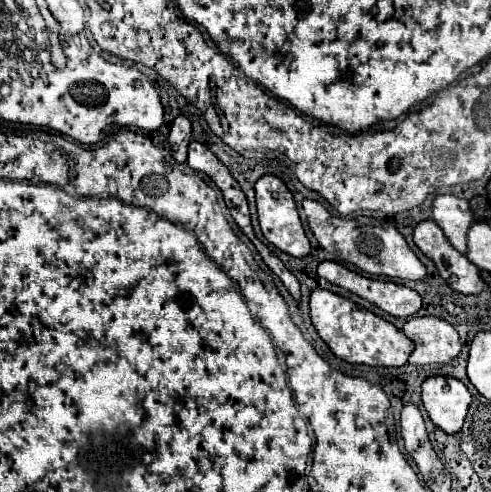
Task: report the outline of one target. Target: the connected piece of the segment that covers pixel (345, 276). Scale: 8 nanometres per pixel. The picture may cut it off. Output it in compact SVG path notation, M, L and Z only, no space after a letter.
M322 262L318 266L318 276L358 294L360 298L376 304L392 316L406 318L416 314L422 306L422 298L416 290L390 280L374 280L360 276L338 262Z

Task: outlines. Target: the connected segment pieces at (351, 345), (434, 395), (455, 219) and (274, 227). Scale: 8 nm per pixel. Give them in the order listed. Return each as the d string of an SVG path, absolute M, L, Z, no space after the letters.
M316 288L310 294L310 316L320 338L330 346L330 350L352 364L368 366L402 366L408 362L408 356L414 350L414 342L404 336L394 324L376 316L370 310L358 308L352 300L342 298L330 290Z
M430 376L422 384L422 402L430 420L440 430L446 434L456 434L464 424L472 394L456 378Z
M436 196L432 202L432 220L458 252L466 252L466 232L474 222L470 206L458 196Z
M266 174L266 176L260 176L254 184L254 190L256 190L256 206L258 206L258 220L260 220L260 228L262 228L262 234L264 238L274 244L278 250L290 254L290 256L296 256L296 258L302 258L302 256L308 256L310 254L310 242L304 234L304 228L302 228L302 222L300 222L300 216L296 212L296 204L294 204L294 198L290 194L290 190L286 188L286 184L272 176L272 174Z

